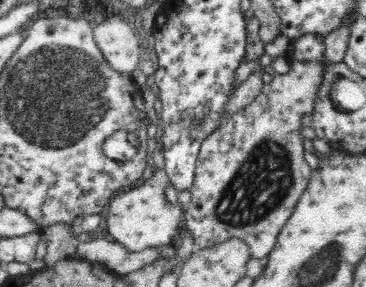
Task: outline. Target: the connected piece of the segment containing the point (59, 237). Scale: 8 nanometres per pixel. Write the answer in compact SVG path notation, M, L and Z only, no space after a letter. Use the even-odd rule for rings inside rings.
M71 225L49 226L41 233L40 239L47 243L47 252L43 258L46 267L52 267L60 260L73 257L75 248L80 242L78 238L72 236L71 227Z

